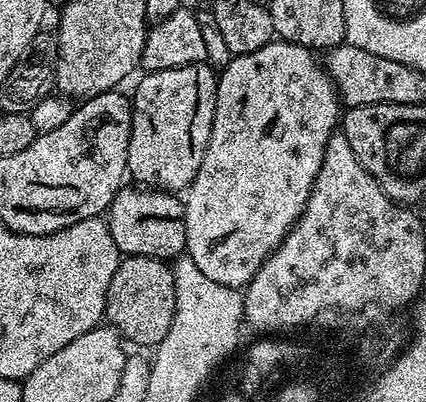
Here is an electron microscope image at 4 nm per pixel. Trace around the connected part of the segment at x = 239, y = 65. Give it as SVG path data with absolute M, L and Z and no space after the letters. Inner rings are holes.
M274 41L263 45L263 49L255 49L255 53L243 53L242 55L234 55L230 58L227 66L220 68L217 75L217 100L215 101L215 113L213 114L213 128L211 129L211 137L209 138L209 144L207 145L207 153L203 157L203 165L199 165L199 173L195 173L192 185L187 188L183 195L183 202L185 205L185 228L187 229L187 241L185 242L185 250L187 255L192 261L195 261L204 275L211 277L212 280L217 281L220 285L244 289L249 286L249 282L255 277L255 273L263 265L263 261L269 258L269 254L285 240L285 235L296 223L298 217L305 212L305 206L309 200L309 194L311 189L315 185L315 177L319 173L319 169L323 165L323 153L327 149L327 141L338 130L339 124L343 118L343 104L341 96L337 94L337 86L333 84L333 78L329 75L325 69L325 64L310 48L303 45L295 45L294 43L287 43L284 41Z

